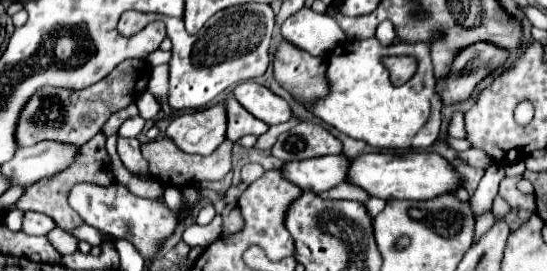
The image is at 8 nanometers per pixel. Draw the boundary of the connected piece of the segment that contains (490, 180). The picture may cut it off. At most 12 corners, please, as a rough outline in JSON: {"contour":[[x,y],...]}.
{"contour":[[495,163],[485,171],[469,201],[475,215],[491,209],[505,169]]}

